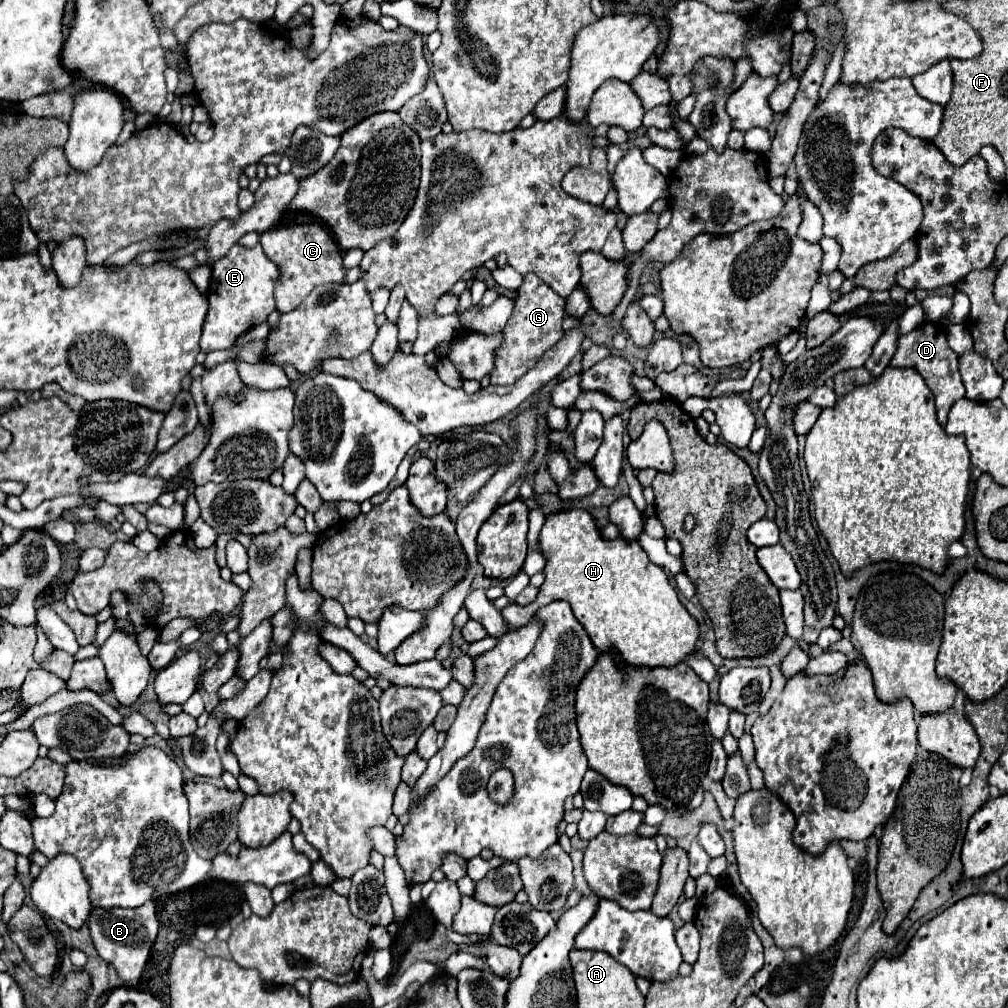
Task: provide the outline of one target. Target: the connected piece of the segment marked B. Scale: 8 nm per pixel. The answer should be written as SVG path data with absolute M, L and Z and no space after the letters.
M148 900L146 904L142 904L138 908L112 908L112 910L94 908L88 926L92 932L94 948L110 966L116 968L118 976L124 982L138 980L146 968L150 948L152 948L152 944L158 936L158 928L160 928L154 902Z

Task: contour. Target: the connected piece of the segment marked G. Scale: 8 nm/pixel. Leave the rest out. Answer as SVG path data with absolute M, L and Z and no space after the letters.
M534 272L524 276L520 286L520 296L514 306L514 312L504 328L502 344L494 352L494 370L490 374L492 384L504 386L514 384L524 372L534 368L534 364L542 358L542 354L552 348L562 338L562 320L564 320L564 304L566 300L558 296L546 282L542 282Z

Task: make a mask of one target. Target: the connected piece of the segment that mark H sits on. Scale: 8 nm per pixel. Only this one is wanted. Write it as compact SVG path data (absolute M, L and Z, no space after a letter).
M566 510L558 512L546 518L544 528L540 532L540 544L542 554L546 558L546 580L540 586L540 594L534 604L520 606L512 602L508 608L502 610L506 622L510 622L510 630L524 626L530 622L536 614L536 608L542 608L554 600L566 600L570 602L574 616L578 622L586 628L592 644L600 652L618 652L618 662L626 666L668 666L672 668L676 662L684 662L690 654L700 652L698 640L700 640L700 628L698 622L690 616L690 612L684 608L684 604L678 598L678 592L674 586L670 586L666 572L650 562L648 554L636 540L604 540L600 536L600 530L586 510Z

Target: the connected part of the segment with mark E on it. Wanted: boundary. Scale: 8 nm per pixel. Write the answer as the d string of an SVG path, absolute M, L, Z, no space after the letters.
M234 244L234 248L230 248L230 252L212 266L208 314L200 338L202 352L230 348L242 332L258 326L268 318L270 312L276 310L274 284L278 280L278 274L278 266L262 252L260 244L256 244L254 248L242 248Z

